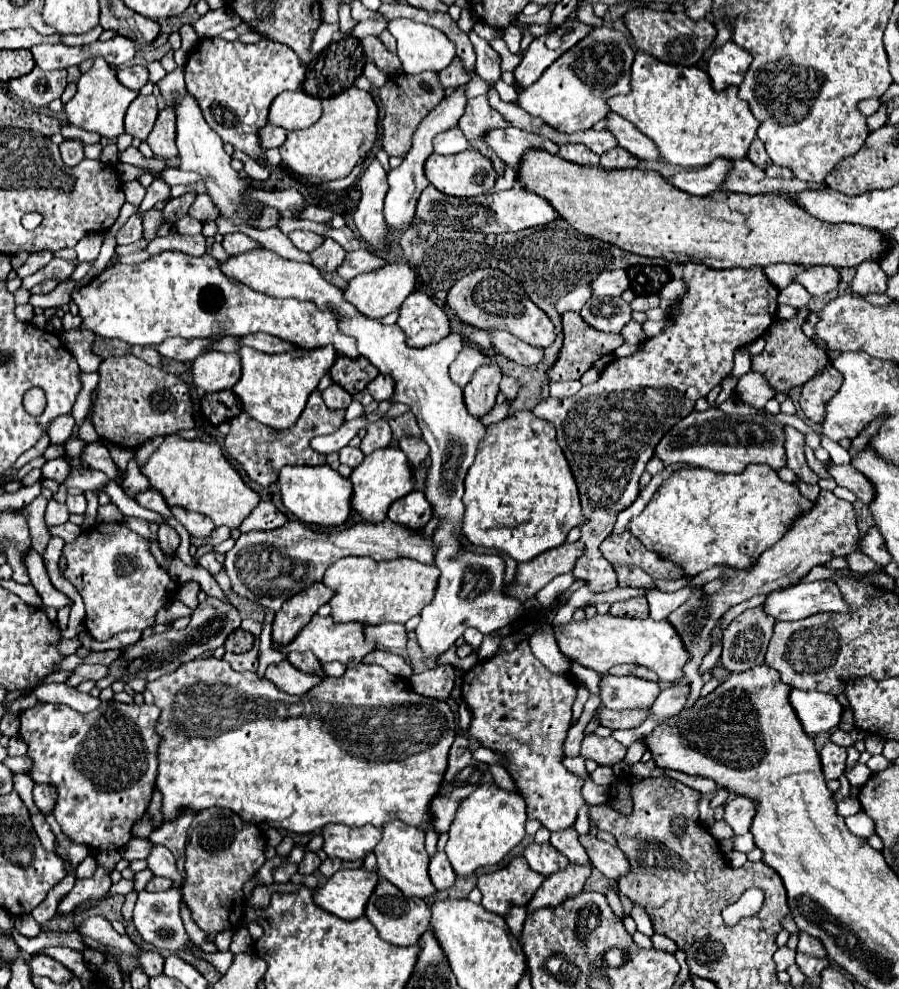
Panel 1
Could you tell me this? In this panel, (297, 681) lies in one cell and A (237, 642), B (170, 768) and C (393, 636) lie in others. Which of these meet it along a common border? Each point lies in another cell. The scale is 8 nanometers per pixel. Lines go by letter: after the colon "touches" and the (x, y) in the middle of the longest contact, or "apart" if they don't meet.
A: apart
B: touches (289, 693)
C: apart

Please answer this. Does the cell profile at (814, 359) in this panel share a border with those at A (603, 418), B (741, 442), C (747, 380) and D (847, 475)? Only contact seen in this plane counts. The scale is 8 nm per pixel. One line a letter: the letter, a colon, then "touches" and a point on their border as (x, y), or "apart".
A: touches (768, 327)
B: apart
C: touches (766, 379)
D: apart

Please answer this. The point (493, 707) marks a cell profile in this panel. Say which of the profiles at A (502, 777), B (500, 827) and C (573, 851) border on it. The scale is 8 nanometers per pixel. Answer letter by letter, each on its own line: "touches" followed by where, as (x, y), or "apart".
A: touches (512, 778)
B: touches (525, 807)
C: touches (562, 829)

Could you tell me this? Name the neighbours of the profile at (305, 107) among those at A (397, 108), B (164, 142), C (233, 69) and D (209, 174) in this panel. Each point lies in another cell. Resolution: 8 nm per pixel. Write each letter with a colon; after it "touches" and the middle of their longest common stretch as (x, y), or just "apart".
A: apart
B: apart
C: touches (276, 97)
D: apart

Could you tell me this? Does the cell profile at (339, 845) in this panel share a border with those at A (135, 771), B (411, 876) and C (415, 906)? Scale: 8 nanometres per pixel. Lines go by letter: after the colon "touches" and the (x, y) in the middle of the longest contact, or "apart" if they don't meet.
A: apart
B: touches (378, 840)
C: apart

